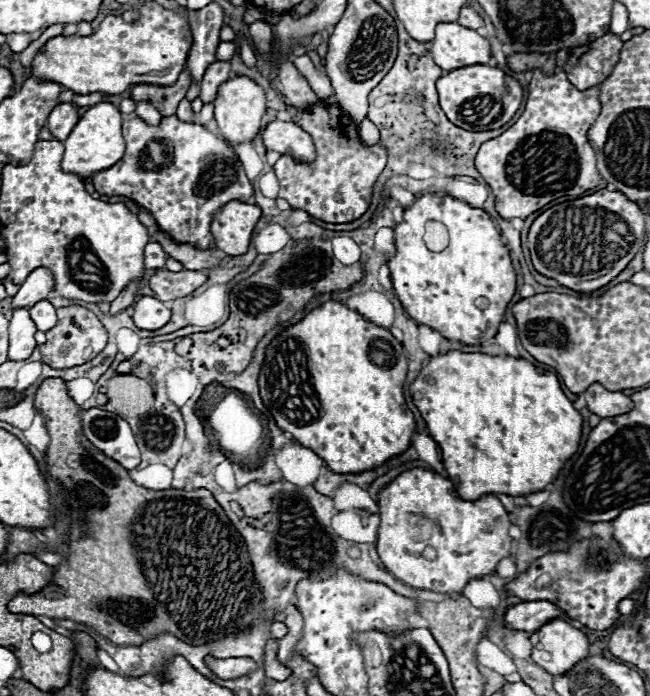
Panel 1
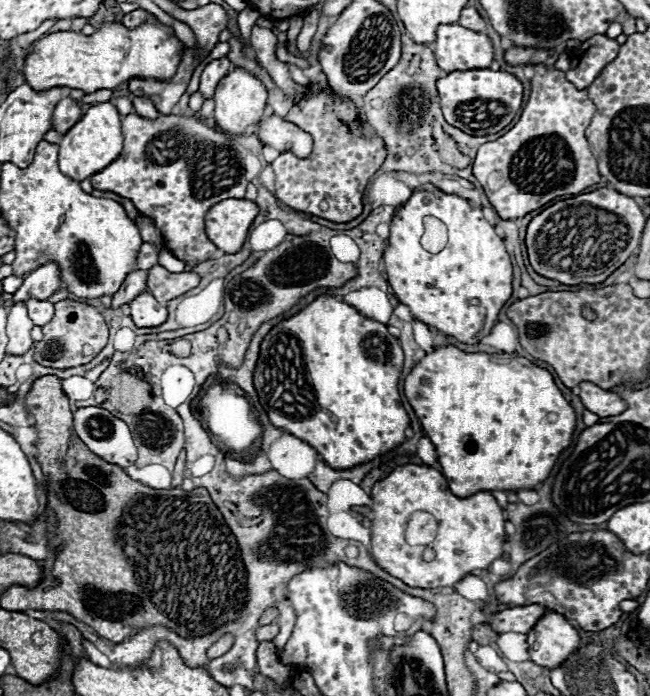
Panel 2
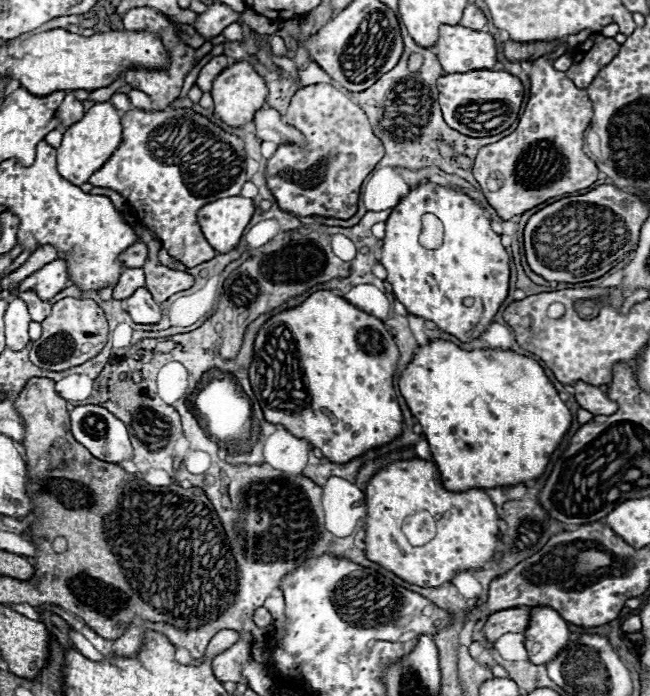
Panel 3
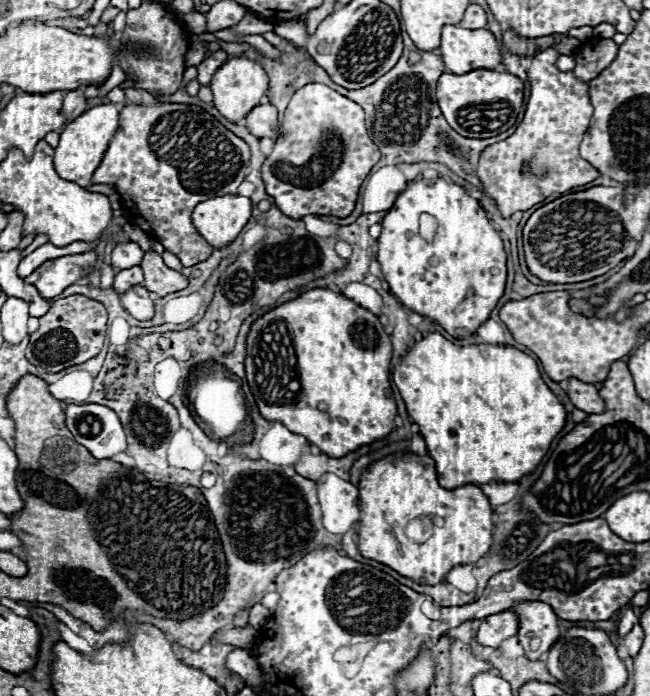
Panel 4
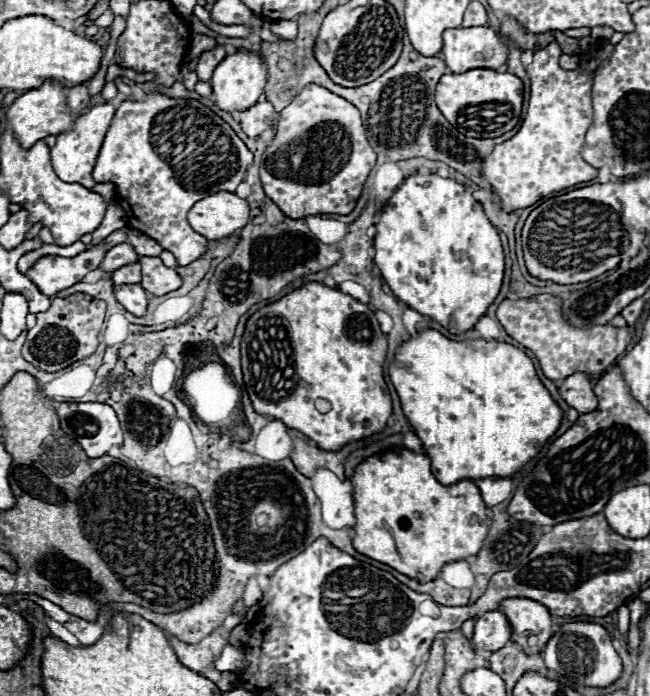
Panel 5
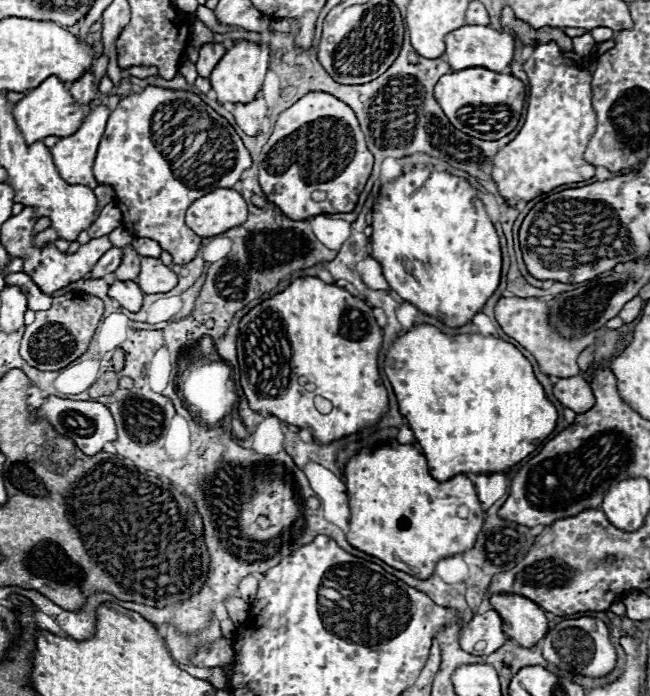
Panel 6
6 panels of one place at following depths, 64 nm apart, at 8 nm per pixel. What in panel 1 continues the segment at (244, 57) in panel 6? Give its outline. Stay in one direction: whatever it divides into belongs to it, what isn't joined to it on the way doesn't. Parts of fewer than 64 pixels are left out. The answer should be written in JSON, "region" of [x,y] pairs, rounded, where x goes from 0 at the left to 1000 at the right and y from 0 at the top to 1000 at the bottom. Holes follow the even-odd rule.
{"region":[[[378,109],[354,112],[351,118],[345,118],[345,124],[338,124],[329,152],[332,152],[329,167],[338,184],[338,195],[345,201],[357,207],[372,207],[372,204],[388,204],[397,195],[400,175],[409,161],[409,138],[406,138],[406,129],[394,118],[388,118]]]}

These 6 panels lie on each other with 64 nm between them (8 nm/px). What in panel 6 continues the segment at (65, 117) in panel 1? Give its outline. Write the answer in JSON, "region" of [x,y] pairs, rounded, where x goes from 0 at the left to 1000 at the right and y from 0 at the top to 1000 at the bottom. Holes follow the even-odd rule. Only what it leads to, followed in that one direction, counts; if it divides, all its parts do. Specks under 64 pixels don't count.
{"region":[[[132,103],[123,115],[117,115],[117,118],[108,124],[108,135],[111,135],[111,141],[114,141],[117,149],[138,149],[138,144],[142,144],[145,135],[148,135],[145,106],[142,106],[142,103]]]}

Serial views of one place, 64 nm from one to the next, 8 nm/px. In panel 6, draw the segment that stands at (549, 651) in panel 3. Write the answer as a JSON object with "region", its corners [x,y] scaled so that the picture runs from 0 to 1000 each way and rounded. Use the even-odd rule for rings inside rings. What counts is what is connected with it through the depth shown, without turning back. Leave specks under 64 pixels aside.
{"region":[[[772,853],[772,862],[754,862],[754,868],[772,885],[778,914],[782,917],[791,917],[791,922],[797,928],[818,931],[818,928],[825,928],[843,911],[843,888],[840,888],[840,879],[831,871],[825,871],[825,865],[818,865],[812,859],[800,859],[797,853]]]}

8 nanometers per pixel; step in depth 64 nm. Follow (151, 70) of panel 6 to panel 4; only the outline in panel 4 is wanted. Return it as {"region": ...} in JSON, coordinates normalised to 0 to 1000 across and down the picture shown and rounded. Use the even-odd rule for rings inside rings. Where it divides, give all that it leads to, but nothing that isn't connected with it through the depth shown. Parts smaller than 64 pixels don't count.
{"region":[[[177,93],[172,99],[172,106],[169,106],[158,124],[155,124],[151,139],[162,141],[168,131],[177,125],[183,125],[194,114],[194,105],[182,93]]]}

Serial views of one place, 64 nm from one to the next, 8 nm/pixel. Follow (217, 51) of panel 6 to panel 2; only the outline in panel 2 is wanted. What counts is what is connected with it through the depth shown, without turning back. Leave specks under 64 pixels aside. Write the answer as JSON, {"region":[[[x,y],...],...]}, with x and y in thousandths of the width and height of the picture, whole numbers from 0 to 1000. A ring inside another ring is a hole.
{"region":[[[335,83],[335,86],[326,86],[311,109],[308,109],[308,135],[314,141],[326,141],[329,138],[329,129],[335,124],[335,118],[354,103],[354,86],[351,83]]]}

